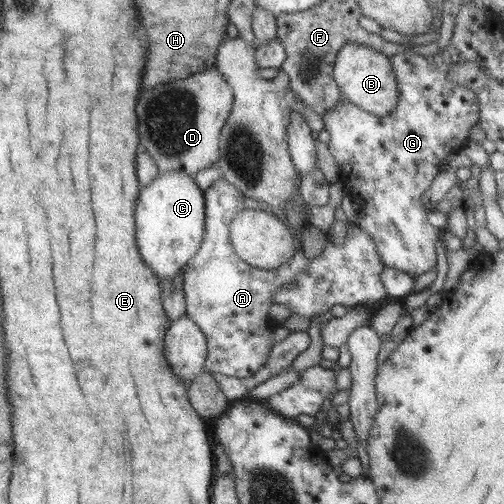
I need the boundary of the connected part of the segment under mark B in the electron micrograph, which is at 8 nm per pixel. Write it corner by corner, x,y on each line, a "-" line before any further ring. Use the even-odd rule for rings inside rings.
357,42
344,43
337,54
333,77
343,97
370,116
386,116
398,106
400,96
391,57
375,48

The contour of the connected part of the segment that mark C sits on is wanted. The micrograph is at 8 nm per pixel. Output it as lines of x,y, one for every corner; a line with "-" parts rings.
175,170
166,174
158,173
149,185
142,186
139,191
135,224
137,247
142,260
155,272
161,286
161,280
164,278
173,280
180,270
185,269
190,259
196,256
205,234
205,198
203,190
196,184
195,177

